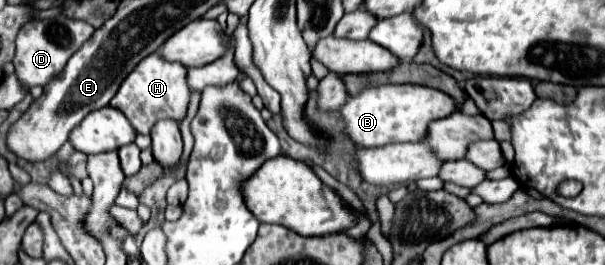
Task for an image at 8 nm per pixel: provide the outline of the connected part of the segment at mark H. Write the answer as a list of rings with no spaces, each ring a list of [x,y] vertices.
[[[152,53],[146,59],[142,59],[136,65],[136,69],[124,79],[110,105],[124,111],[124,115],[130,119],[130,123],[138,133],[148,135],[158,119],[182,121],[186,117],[188,101],[190,91],[186,85],[186,67],[176,61],[168,61],[158,53]]]

